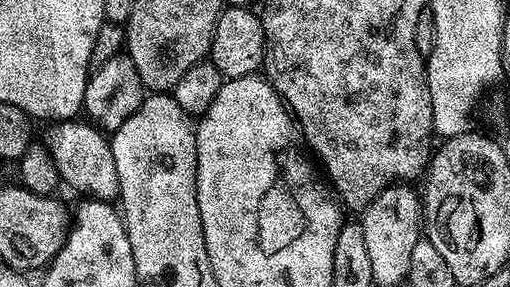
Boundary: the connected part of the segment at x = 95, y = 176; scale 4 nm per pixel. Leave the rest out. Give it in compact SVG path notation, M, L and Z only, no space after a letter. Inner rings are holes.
M55 120L47 130L45 145L57 164L62 185L81 190L85 196L100 200L115 200L119 196L117 160L113 160L113 148L108 135L96 128L90 121Z

